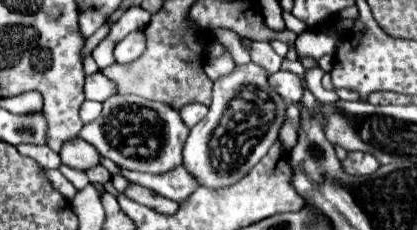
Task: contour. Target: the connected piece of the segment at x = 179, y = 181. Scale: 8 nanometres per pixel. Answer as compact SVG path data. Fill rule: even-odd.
M180 164L178 168L172 168L170 172L158 174L158 176L150 176L146 172L134 172L134 170L126 170L122 166L120 174L128 180L132 180L134 184L146 186L146 188L154 188L160 196L166 196L178 204L182 204L182 200L186 200L200 184L198 180L194 180L194 176L190 176L190 172L186 172L184 164Z

